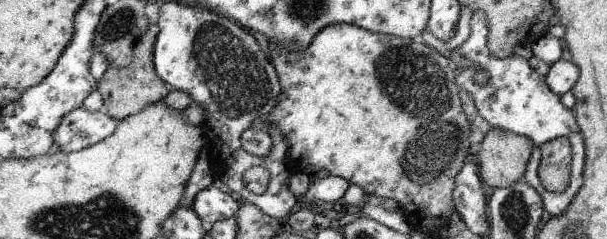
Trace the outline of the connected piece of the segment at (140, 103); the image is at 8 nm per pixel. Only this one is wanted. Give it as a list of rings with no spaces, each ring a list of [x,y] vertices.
[[[144,34],[133,49],[133,58],[126,67],[112,64],[107,67],[104,76],[99,79],[97,90],[103,97],[103,111],[118,123],[142,111],[146,106],[164,100],[168,95],[166,82],[155,70],[154,47],[158,38]]]

